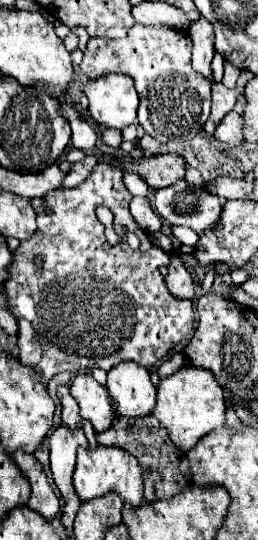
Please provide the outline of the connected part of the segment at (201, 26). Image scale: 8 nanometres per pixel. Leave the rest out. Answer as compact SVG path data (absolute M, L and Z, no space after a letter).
M201 17L199 21L195 21L189 27L187 33L193 39L193 69L213 83L213 77L211 77L211 59L215 55L215 51L213 51L213 25Z

